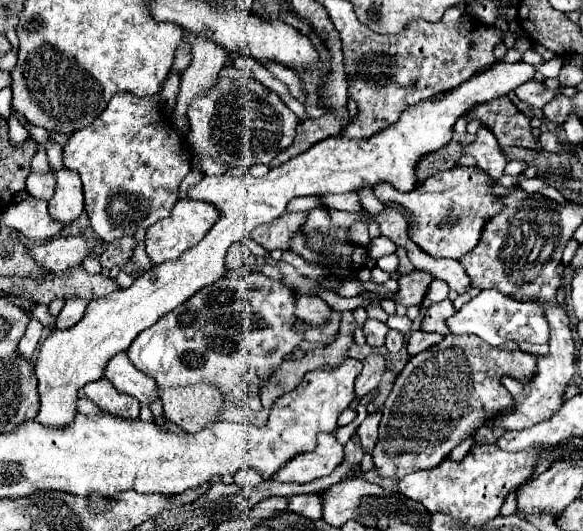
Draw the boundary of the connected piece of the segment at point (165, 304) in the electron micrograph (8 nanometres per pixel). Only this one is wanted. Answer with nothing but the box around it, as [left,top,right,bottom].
[35,62,535,426]

